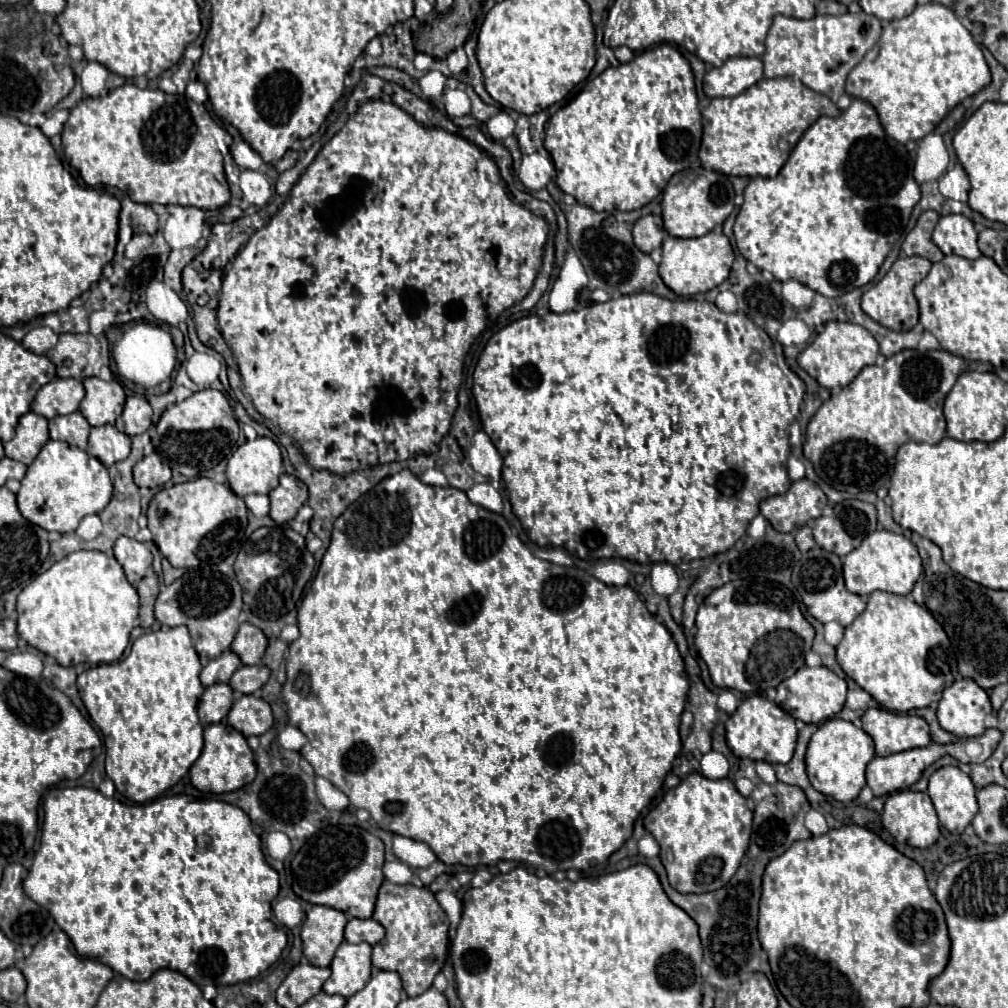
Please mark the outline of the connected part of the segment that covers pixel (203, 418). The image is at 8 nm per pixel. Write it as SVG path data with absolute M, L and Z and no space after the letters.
M204 389L194 393L182 403L174 403L164 411L152 437L154 449L164 461L186 477L198 477L208 469L214 469L238 441L238 423L228 399L216 389Z

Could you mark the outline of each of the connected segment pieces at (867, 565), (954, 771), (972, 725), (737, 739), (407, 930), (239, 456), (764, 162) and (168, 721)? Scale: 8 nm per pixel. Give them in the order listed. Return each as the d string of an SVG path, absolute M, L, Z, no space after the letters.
M876 529L874 533L870 533L860 543L860 547L856 547L844 557L842 567L844 567L846 589L862 597L870 595L872 591L888 591L896 595L906 595L912 591L916 579L922 573L922 561L914 543L906 539L904 535L898 535L886 529Z
M940 767L928 781L928 795L936 807L940 825L950 833L962 833L978 813L972 779L958 767Z
M960 677L944 689L936 713L942 729L966 739L982 735L990 711L992 705L988 693L974 679Z
M752 695L752 697L744 699L740 703L740 707L726 721L726 741L728 741L728 747L732 749L732 753L736 757L746 757L746 759L752 759L752 761L762 759L766 763L788 763L792 759L792 755L794 755L796 737L798 737L798 729L794 725L794 717L788 715L786 711L782 711L776 703L768 701L762 695Z
M384 881L372 919L386 929L386 937L372 949L372 965L376 969L400 973L408 997L422 995L432 985L438 971L442 971L448 951L450 923L434 893L428 887L418 889L414 885L394 885Z
M256 437L236 449L228 461L226 477L238 497L250 493L270 493L282 475L280 447L268 437Z
M798 77L760 79L738 97L716 97L702 111L704 137L700 161L706 169L740 177L776 177L800 137L822 115L838 117L842 111L826 95L812 91Z
M178 625L144 633L134 641L130 655L118 665L98 665L78 675L78 691L86 711L104 735L106 775L130 801L146 803L160 797L166 789L176 785L200 757L204 747L202 725L198 721L198 701L204 693L198 677L200 671L202 663L192 645L190 633L184 625Z

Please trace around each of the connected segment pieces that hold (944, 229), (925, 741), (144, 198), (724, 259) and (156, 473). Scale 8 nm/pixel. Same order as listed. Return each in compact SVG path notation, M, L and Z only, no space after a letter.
M964 215L940 217L932 233L932 241L940 247L944 255L958 255L964 259L978 259L982 255L976 237L978 235L972 221Z
M868 709L862 715L862 729L874 739L876 755L926 747L932 741L926 719L912 713Z
M126 83L104 97L86 97L70 111L62 131L62 151L90 187L112 185L126 191L136 203L146 205L162 203L220 209L230 201L223 163L223 154L230 152L228 139L232 137L210 117L204 105L184 95L168 95L160 89L140 89L134 83Z
M710 231L708 235L694 239L666 237L662 245L660 277L676 295L690 297L718 287L728 277L732 263L734 263L734 249L722 231Z
M156 453L144 457L134 465L134 483L138 487L162 487L170 481L170 477L170 467L164 465Z

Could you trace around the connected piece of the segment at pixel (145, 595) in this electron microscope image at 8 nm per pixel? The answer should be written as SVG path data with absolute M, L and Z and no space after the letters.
M150 569L150 575L146 575L138 585L140 595L140 625L148 629L154 623L154 601L158 597L158 577Z

